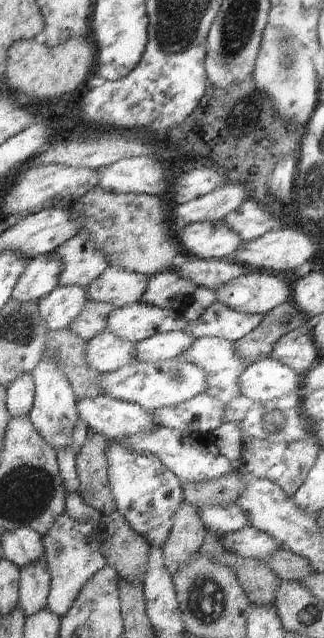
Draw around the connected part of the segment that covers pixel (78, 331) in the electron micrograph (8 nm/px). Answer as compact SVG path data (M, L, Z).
M87 300L81 314L71 323L70 329L83 341L90 341L107 329L107 317L116 308L111 303Z

